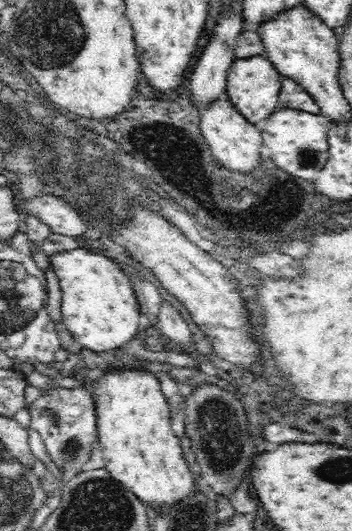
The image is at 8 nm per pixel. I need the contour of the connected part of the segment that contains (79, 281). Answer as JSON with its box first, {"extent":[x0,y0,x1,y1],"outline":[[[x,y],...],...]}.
{"extent":[49,247,142,351],"outline":[[[81,247],[56,252],[49,261],[62,291],[62,323],[75,341],[91,351],[127,347],[138,333],[142,313],[123,265]]]}

